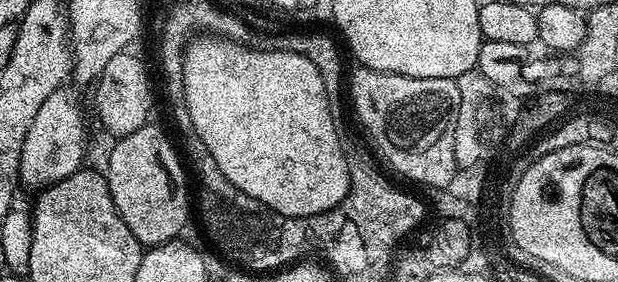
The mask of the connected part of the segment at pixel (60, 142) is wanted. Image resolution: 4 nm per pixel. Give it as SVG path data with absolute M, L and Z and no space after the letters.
M61 87L38 107L38 115L34 115L34 123L30 123L30 131L26 131L26 143L22 143L22 159L20 160L20 184L29 185L33 191L66 179L70 175L81 172L84 161L84 144L88 141L88 129L84 126L84 113L80 110L80 101L68 90Z

